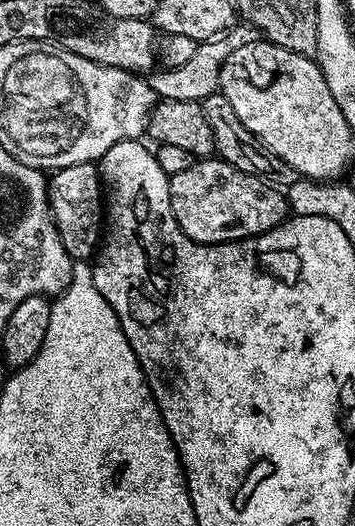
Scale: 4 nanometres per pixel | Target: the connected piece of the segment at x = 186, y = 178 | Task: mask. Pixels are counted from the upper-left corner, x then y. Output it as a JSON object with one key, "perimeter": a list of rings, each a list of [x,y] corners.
{"perimeter":[[[217,157],[191,161],[188,169],[170,176],[170,204],[178,228],[198,243],[251,239],[288,218],[287,196],[279,188]]]}

